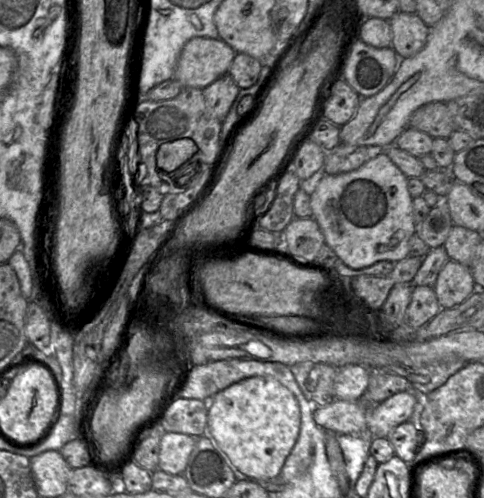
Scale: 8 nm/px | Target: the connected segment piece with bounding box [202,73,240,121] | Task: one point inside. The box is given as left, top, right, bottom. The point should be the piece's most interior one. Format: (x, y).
(219, 96)

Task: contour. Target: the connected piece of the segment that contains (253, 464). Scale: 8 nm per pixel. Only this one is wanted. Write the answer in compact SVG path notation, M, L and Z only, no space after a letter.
M251 377L218 392L208 402L208 431L237 480L277 477L297 442L300 406L293 393L273 377Z

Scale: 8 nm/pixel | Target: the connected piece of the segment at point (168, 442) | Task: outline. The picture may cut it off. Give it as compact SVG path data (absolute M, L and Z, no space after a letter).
M166 432L161 439L158 469L172 475L183 474L197 438Z

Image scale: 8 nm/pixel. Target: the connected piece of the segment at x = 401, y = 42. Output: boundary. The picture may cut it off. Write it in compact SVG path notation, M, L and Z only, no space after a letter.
M398 11L389 23L392 29L392 48L400 59L411 57L424 48L430 27L416 13Z

